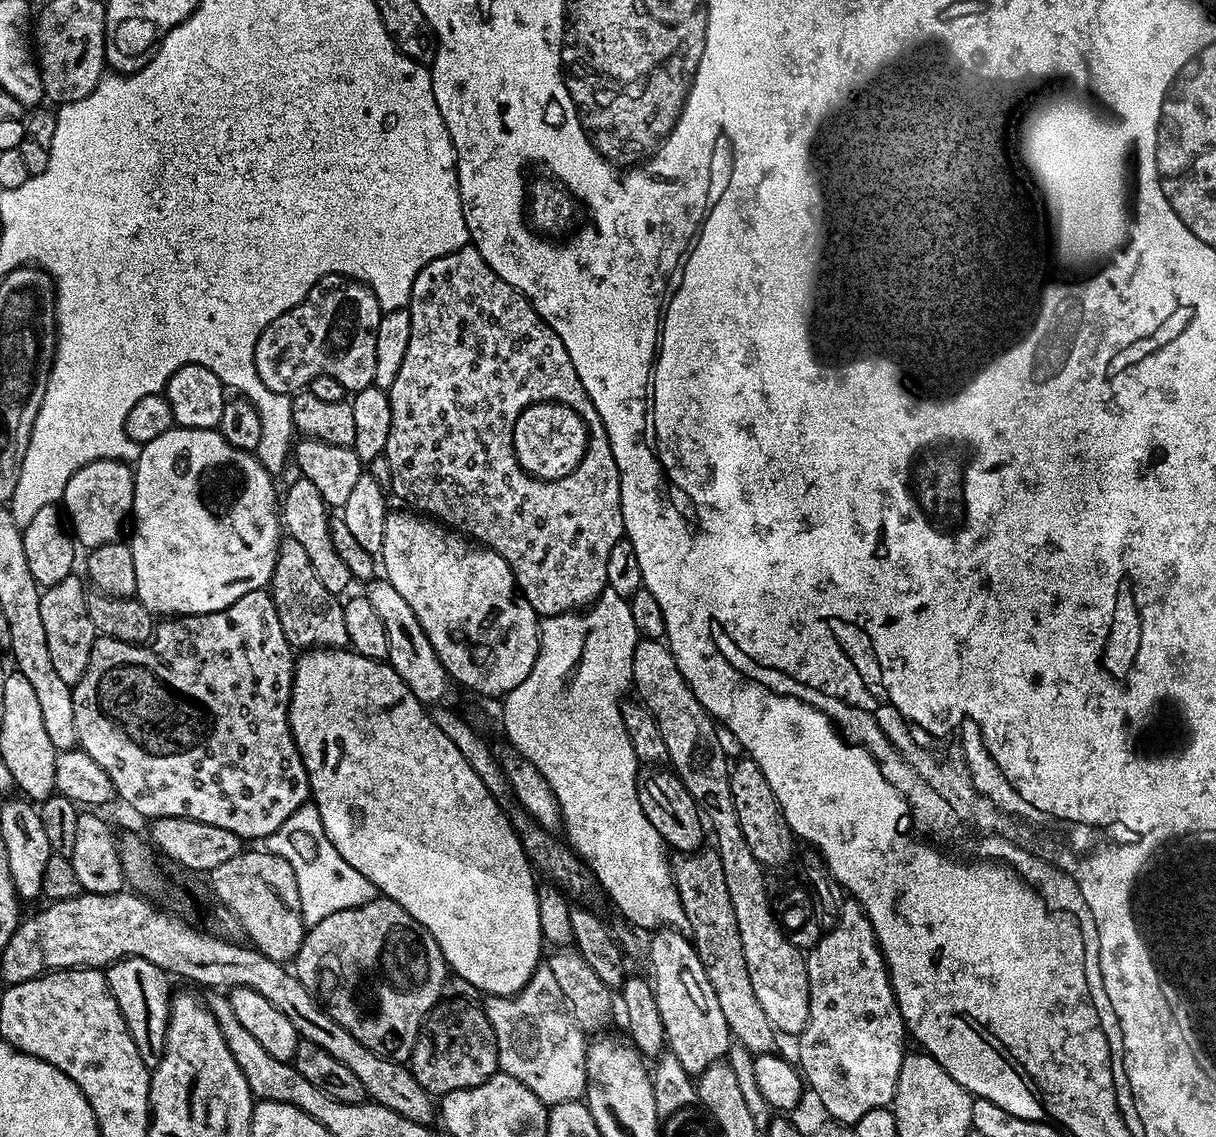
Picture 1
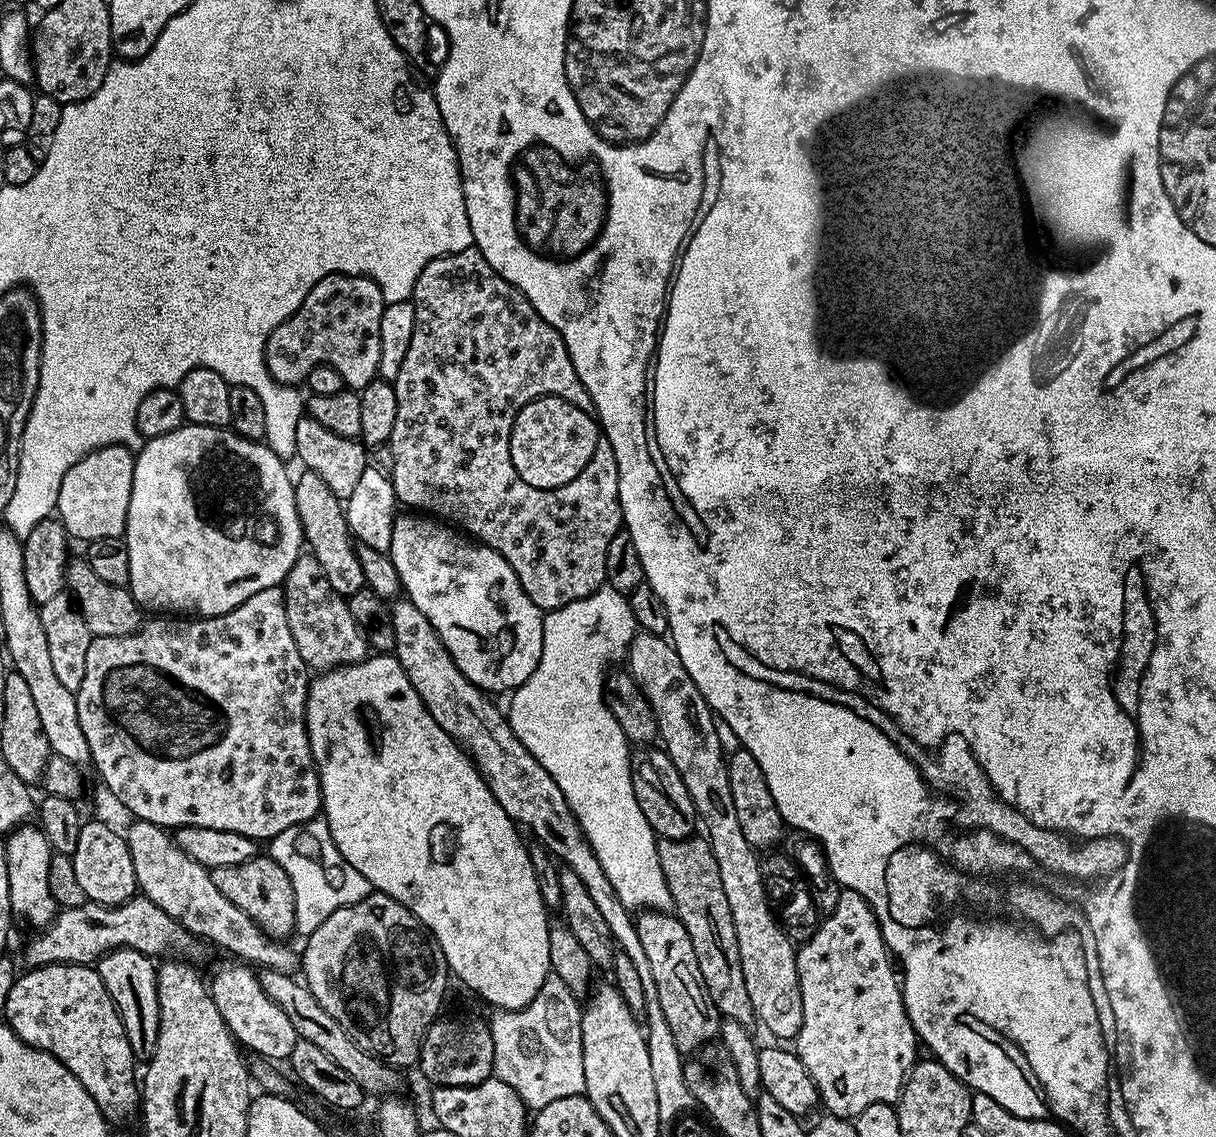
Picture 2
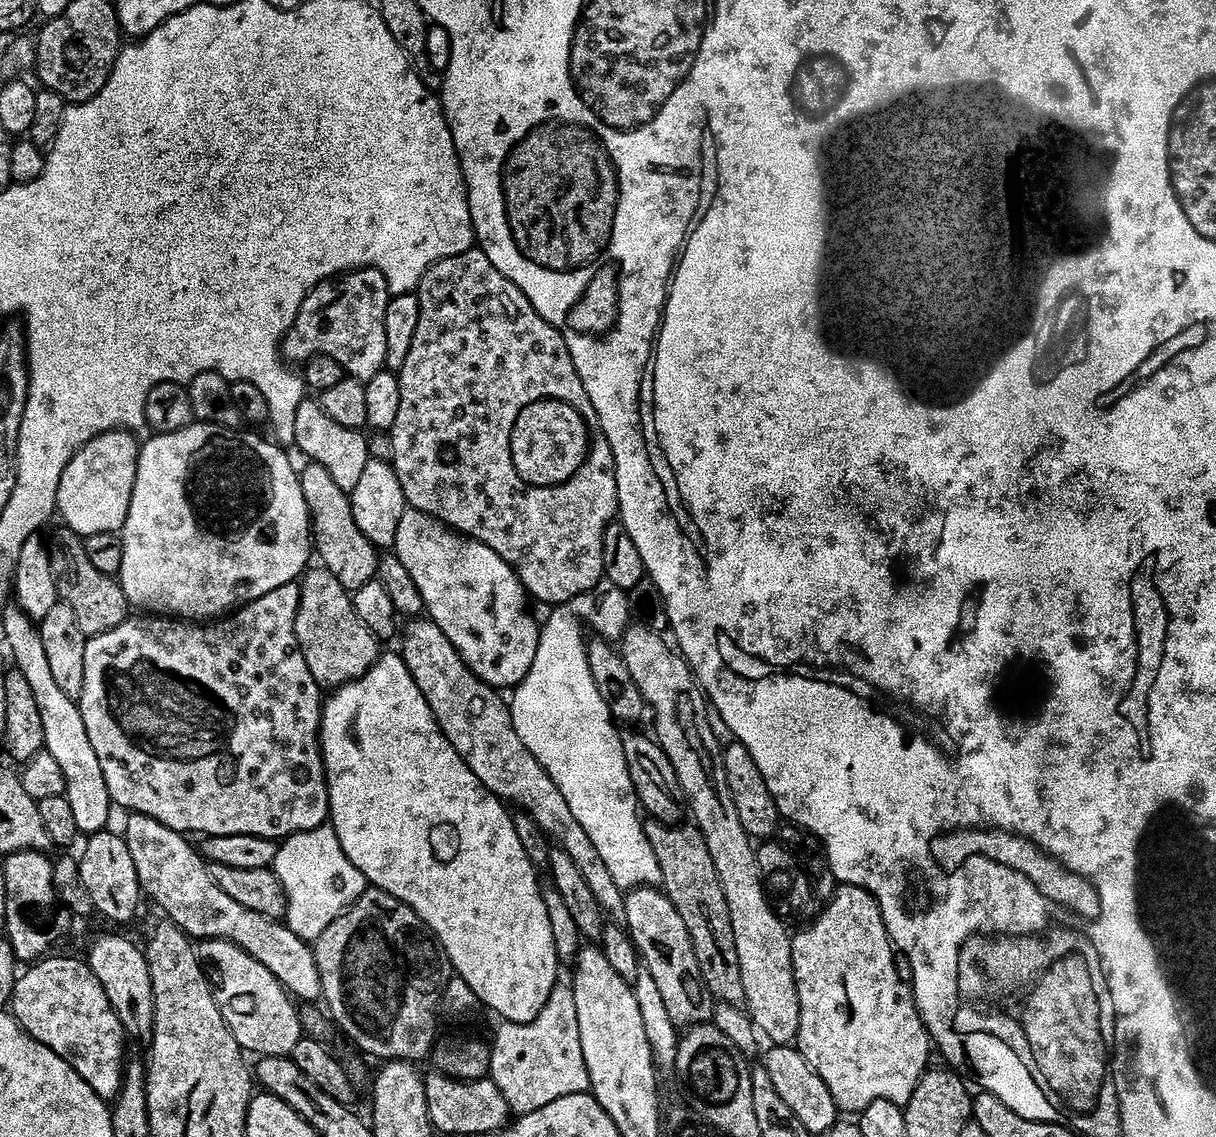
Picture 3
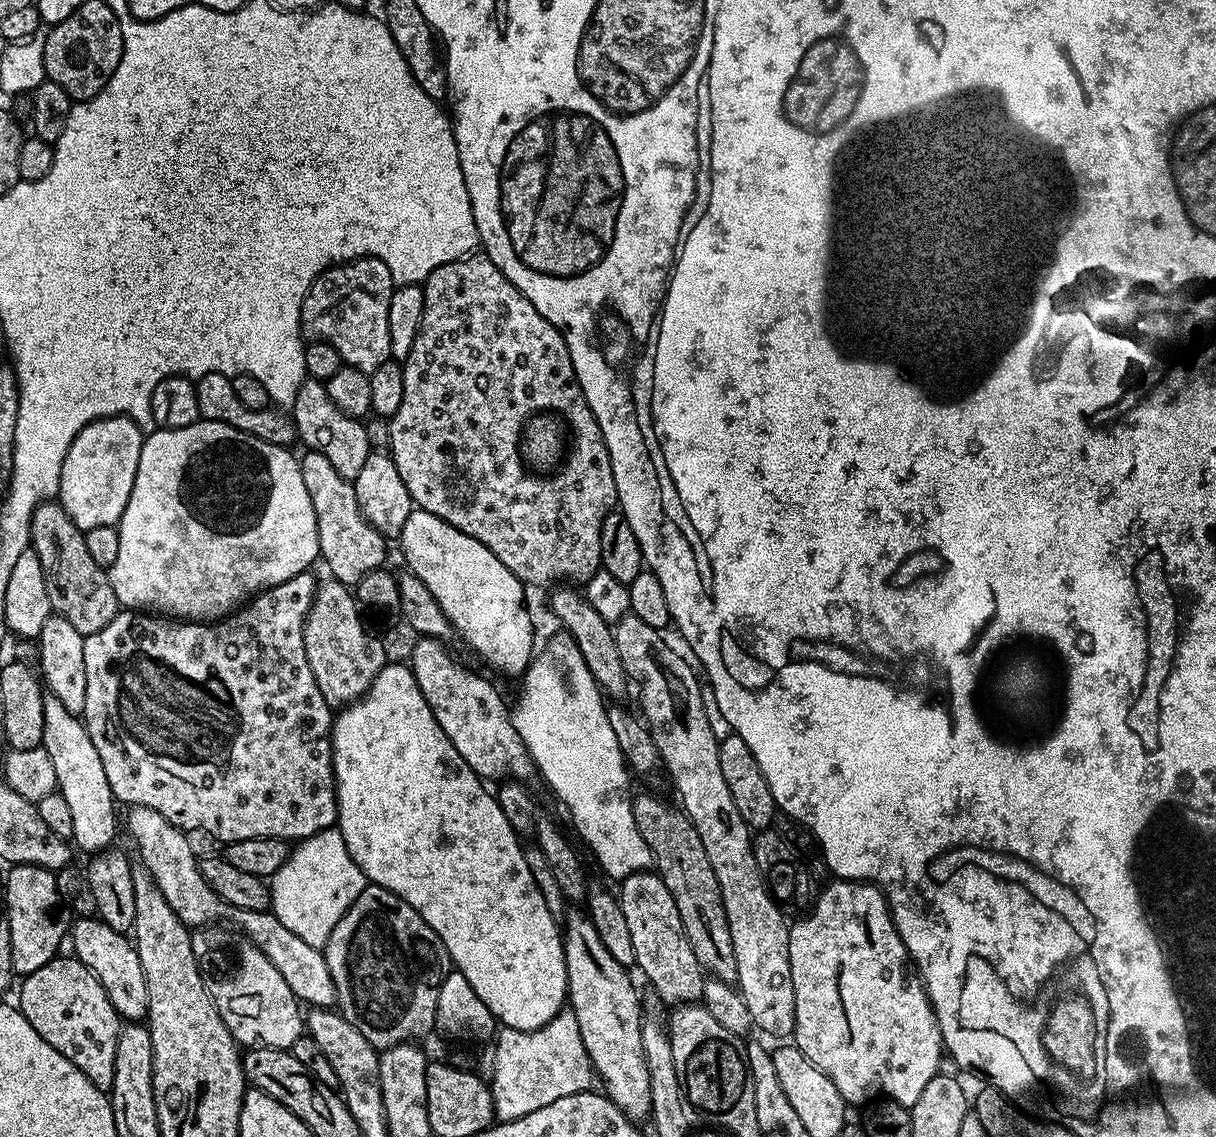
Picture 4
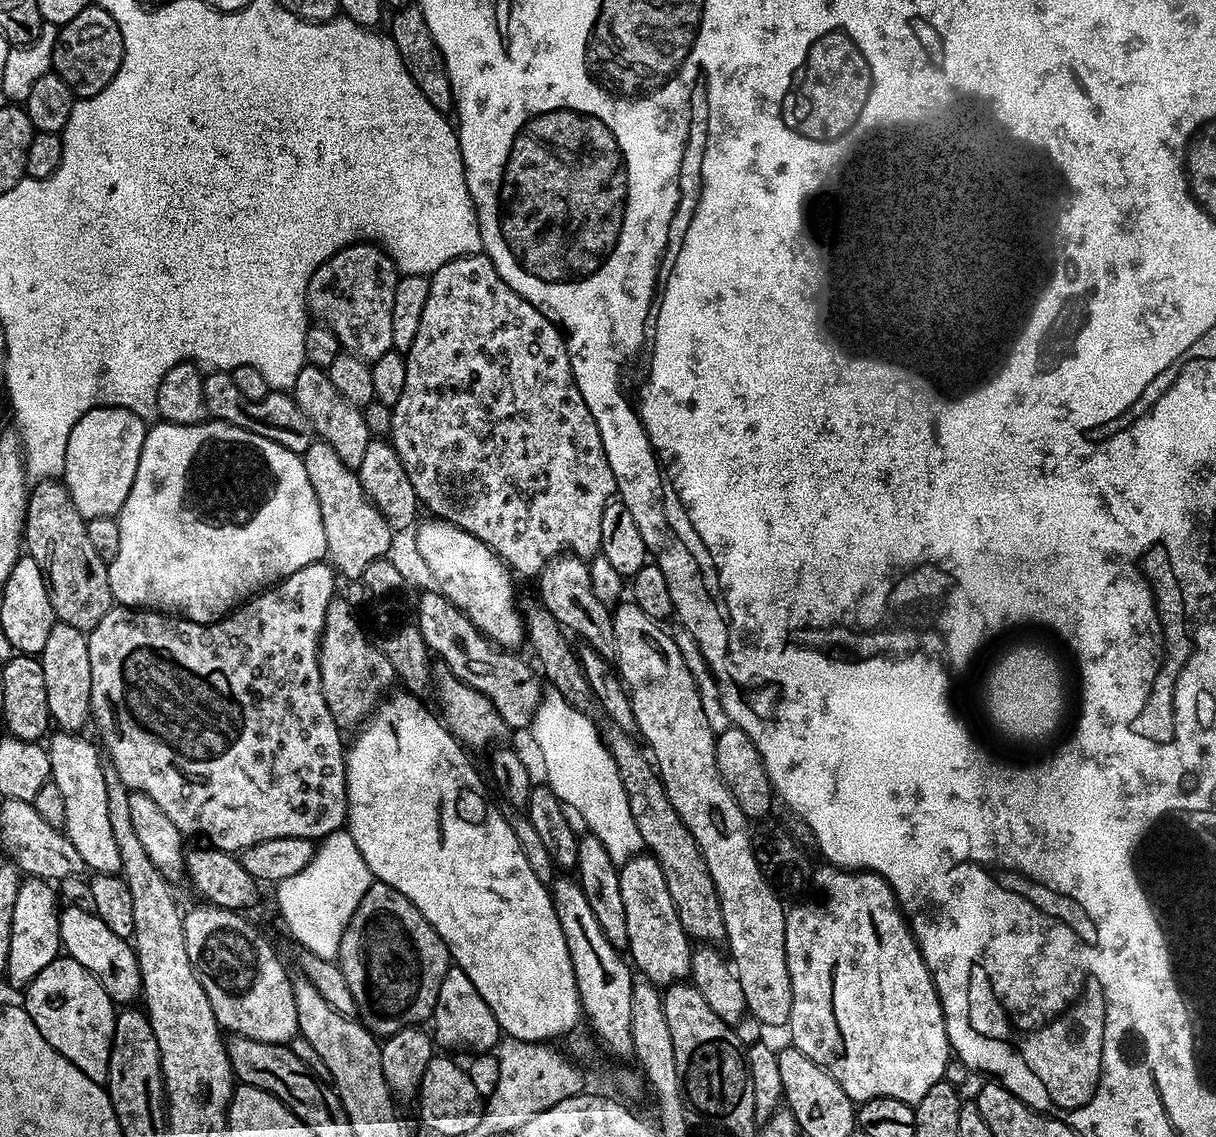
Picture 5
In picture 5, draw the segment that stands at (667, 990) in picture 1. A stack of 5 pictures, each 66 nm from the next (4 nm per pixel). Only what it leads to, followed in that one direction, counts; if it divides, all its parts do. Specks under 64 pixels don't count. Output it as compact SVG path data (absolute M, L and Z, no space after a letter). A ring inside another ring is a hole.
M641 854L619 865L619 870L631 963L643 979L657 986L687 981L692 975L694 944L684 933L674 898L670 898L670 890L666 890L666 874L662 874L662 866L658 866L655 856Z

